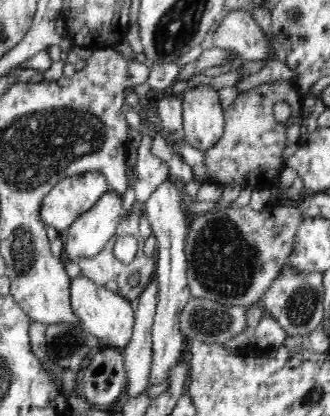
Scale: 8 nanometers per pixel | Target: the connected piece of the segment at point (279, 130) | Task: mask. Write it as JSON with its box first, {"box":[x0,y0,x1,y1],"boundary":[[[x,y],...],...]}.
{"box":[203,80,305,190],"boundary":[[[282,80],[263,83],[252,90],[241,91],[233,103],[224,110],[225,124],[221,138],[203,153],[203,162],[205,168],[207,168],[207,177],[209,177],[208,182],[223,186],[237,184],[242,188],[251,186],[254,190],[273,190],[280,182],[280,175],[283,171],[281,168],[281,155],[285,148],[285,134],[287,134],[287,125],[278,122],[273,117],[273,106],[277,102],[287,102],[291,110],[288,124],[297,125],[305,113],[303,99],[298,95],[294,83]]]}

